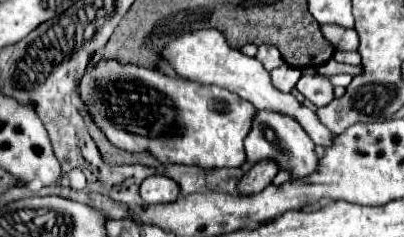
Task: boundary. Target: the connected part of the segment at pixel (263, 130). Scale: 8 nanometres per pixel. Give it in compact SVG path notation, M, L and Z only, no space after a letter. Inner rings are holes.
M258 111L254 117L254 125L244 141L244 149L246 149L248 163L256 163L266 157L276 157L276 163L282 169L292 171L292 179L310 175L318 165L318 157L314 155L314 143L310 141L310 137L306 137L306 131L298 125L298 121L290 121L290 117L282 117L282 113Z

